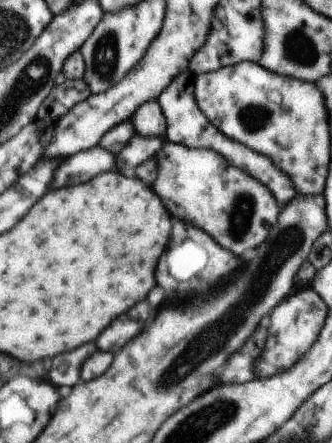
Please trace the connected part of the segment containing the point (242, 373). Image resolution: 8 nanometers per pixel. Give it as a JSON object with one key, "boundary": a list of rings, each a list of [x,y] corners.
{"boundary":[[[258,329],[254,341],[242,349],[242,353],[234,353],[234,361],[226,365],[226,373],[222,373],[224,383],[246,383],[252,381],[252,371],[254,371],[254,361],[264,349],[266,341],[266,329]]]}

